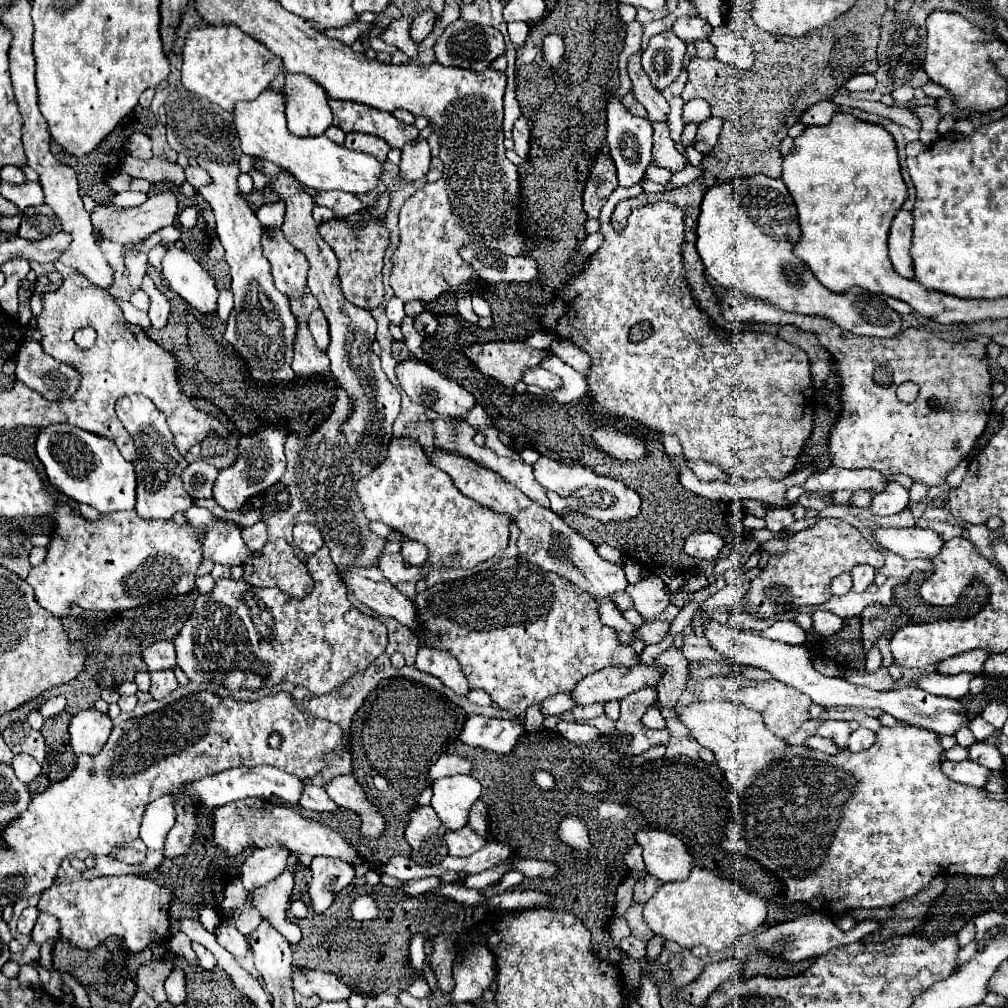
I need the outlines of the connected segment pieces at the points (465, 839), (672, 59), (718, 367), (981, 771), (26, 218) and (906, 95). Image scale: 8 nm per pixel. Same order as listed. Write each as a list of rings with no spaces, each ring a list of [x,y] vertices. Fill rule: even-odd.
[[[468,825],[456,831],[446,831],[444,841],[448,845],[448,853],[454,857],[468,857],[484,847],[484,839],[474,833]]]
[[[672,31],[650,37],[648,47],[642,51],[642,67],[656,89],[662,91],[680,75],[684,69],[684,53],[686,43],[680,41]]]
[[[634,185],[634,187],[618,187],[606,201],[606,205],[602,207],[602,221],[600,221],[600,233],[604,235],[604,243],[600,245],[598,251],[594,251],[590,255],[590,259],[586,261],[584,269],[580,273],[576,273],[576,277],[572,277],[562,289],[558,289],[554,293],[554,299],[550,305],[532,305],[530,301],[522,301],[520,303],[520,309],[522,313],[526,315],[536,315],[540,319],[540,323],[546,327],[548,333],[552,333],[556,339],[566,339],[570,341],[572,345],[584,349],[590,357],[590,369],[586,371],[584,379],[586,379],[586,385],[588,385],[588,401],[592,403],[592,421],[594,421],[594,441],[596,445],[606,453],[610,455],[612,459],[618,459],[622,463],[626,461],[637,461],[648,453],[648,444],[651,442],[650,438],[638,436],[628,429],[620,429],[618,423],[620,421],[630,421],[634,425],[642,425],[646,427],[646,431],[652,431],[654,435],[660,435],[661,440],[666,435],[676,435],[682,443],[682,449],[684,449],[684,455],[692,461],[706,461],[706,463],[712,463],[716,465],[720,471],[732,475],[732,477],[740,477],[740,479],[758,479],[758,477],[768,477],[768,479],[784,479],[786,475],[790,475],[794,471],[794,465],[796,465],[796,459],[804,447],[804,443],[808,441],[810,433],[812,433],[812,419],[814,419],[814,407],[816,407],[816,393],[814,393],[814,383],[812,383],[812,377],[810,377],[810,361],[808,361],[808,355],[800,349],[800,347],[794,347],[778,337],[772,336],[768,333],[754,333],[754,331],[748,331],[748,333],[740,333],[740,335],[732,334],[730,339],[722,340],[722,337],[718,335],[716,329],[712,329],[712,319],[710,315],[698,307],[696,299],[694,299],[694,293],[692,293],[692,287],[688,285],[686,277],[684,277],[684,259],[682,259],[682,243],[684,243],[684,213],[680,207],[676,207],[674,203],[668,203],[668,201],[656,201],[656,203],[650,203],[650,205],[644,205],[644,207],[636,207],[632,209],[630,217],[628,217],[628,225],[622,233],[614,233],[614,229],[610,227],[610,215],[616,207],[618,201],[622,199],[630,199],[630,197],[636,197],[642,193],[642,187],[640,185]],[[632,333],[644,333],[642,339],[634,339]]]
[[[942,761],[940,769],[944,771],[946,777],[950,777],[956,783],[964,783],[964,785],[972,785],[972,787],[984,787],[990,769],[984,769],[982,765],[976,765],[972,761]]]
[[[48,205],[24,209],[20,229],[18,229],[20,237],[34,241],[58,231],[60,231],[60,223],[56,221],[56,215],[52,213],[52,209],[48,209]]]
[[[899,87],[892,91],[892,97],[894,97],[896,103],[904,105],[904,103],[908,103],[914,97],[914,89],[912,87]]]

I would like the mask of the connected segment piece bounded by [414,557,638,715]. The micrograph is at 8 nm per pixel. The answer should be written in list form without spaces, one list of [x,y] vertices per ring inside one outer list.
[[[522,557],[496,561],[482,573],[428,587],[416,595],[414,605],[420,625],[420,633],[414,633],[414,637],[420,645],[454,655],[470,689],[486,691],[492,701],[512,715],[524,715],[528,707],[540,705],[552,695],[568,693],[576,681],[608,665],[636,665],[638,661],[634,649],[618,639],[618,631],[600,621],[598,603],[592,597],[580,593],[580,589],[556,577],[556,573],[542,571]]]

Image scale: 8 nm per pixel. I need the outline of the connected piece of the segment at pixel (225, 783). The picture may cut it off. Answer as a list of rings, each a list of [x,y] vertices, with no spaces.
[[[260,765],[260,767],[236,767],[236,769],[228,769],[228,771],[220,771],[216,775],[208,775],[204,779],[198,781],[190,781],[182,787],[182,795],[186,799],[194,799],[198,801],[202,807],[220,807],[224,803],[232,803],[238,799],[246,799],[246,797],[262,797],[262,799],[270,799],[270,797],[280,797],[286,803],[298,803],[302,791],[302,781],[294,775],[288,775],[276,767],[268,767],[268,765]]]

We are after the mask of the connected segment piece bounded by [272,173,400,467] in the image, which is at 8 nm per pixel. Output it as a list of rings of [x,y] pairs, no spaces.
[[[288,173],[276,175],[272,189],[280,195],[280,199],[286,201],[286,215],[284,215],[284,225],[282,225],[284,237],[298,251],[302,251],[310,263],[308,289],[318,299],[320,309],[324,311],[330,325],[330,345],[326,353],[332,363],[332,373],[336,377],[336,385],[344,389],[352,401],[350,415],[342,423],[342,435],[346,437],[350,451],[356,457],[360,457],[362,463],[378,467],[382,465],[382,461],[386,461],[386,455],[388,455],[388,445],[392,441],[392,425],[400,413],[400,393],[388,381],[386,373],[380,367],[380,357],[374,355],[372,351],[376,321],[372,319],[370,311],[352,305],[342,295],[338,273],[336,273],[338,259],[332,247],[320,237],[318,223],[312,219],[312,207],[314,207],[312,197],[306,195],[304,187]]]

